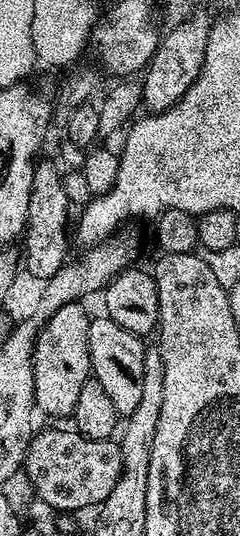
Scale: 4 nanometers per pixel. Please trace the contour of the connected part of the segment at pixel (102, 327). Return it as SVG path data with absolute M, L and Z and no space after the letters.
M104 313L98 315L98 319L96 316L89 320L89 332L87 333L89 370L92 378L97 379L99 385L103 385L103 390L111 396L118 416L127 417L139 406L139 397L143 394L144 355L147 343L142 336L123 329L123 325L115 325L115 321L111 321L108 315Z

